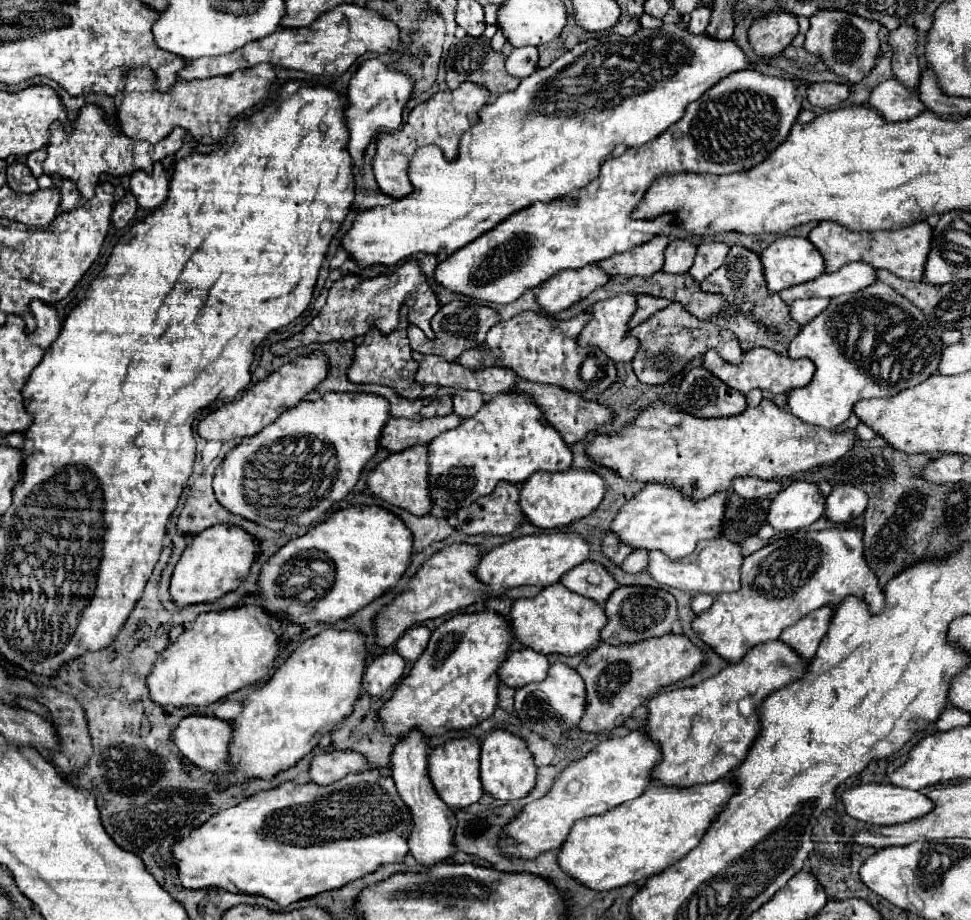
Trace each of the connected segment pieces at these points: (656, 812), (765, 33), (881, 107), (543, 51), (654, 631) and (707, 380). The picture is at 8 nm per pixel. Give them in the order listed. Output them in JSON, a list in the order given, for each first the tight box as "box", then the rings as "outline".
[{"box":[557,778,733,892],"outline":[[[731,778],[687,790],[651,784],[641,796],[605,814],[577,820],[557,854],[559,866],[573,880],[595,892],[639,884],[681,860],[701,840],[705,828],[709,828],[709,820],[725,808],[725,800],[733,788]]]},{"box":[747,12,797,58],"outline":[[[777,12],[777,16],[765,16],[765,20],[753,22],[749,26],[747,36],[757,56],[775,58],[791,44],[797,32],[797,18],[785,16],[785,12]]]},{"box":[867,78,925,122],"outline":[[[895,78],[877,84],[867,100],[867,104],[889,122],[909,120],[925,110],[915,90],[903,88]]]},{"box":[537,46,561,68],"outline":[[[539,46],[539,62],[537,62],[537,68],[545,68],[549,66],[561,52],[559,50],[553,50],[551,46]]]},{"box":[601,586,677,644],"outline":[[[619,586],[605,602],[607,624],[601,628],[601,640],[605,644],[635,644],[649,640],[653,636],[663,636],[671,632],[671,624],[677,618],[675,598],[661,588],[641,588],[641,586]]]},{"box":[677,366,747,418],"outline":[[[697,366],[687,372],[677,392],[677,406],[699,418],[737,416],[747,408],[745,396],[727,384],[721,384],[715,376],[709,376],[705,368]]]}]

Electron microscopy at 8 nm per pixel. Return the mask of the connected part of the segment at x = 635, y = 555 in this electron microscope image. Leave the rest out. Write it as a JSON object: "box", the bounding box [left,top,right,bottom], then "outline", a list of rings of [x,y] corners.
{"box":[621,552,649,574],"outline":[[[631,552],[625,562],[621,564],[621,570],[627,572],[627,574],[639,574],[645,570],[645,556],[649,552]]]}

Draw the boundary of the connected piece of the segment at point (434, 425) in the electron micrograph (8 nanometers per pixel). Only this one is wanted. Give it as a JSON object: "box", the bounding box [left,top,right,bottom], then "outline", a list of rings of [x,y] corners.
{"box":[379,414,461,452],"outline":[[[457,414],[435,416],[427,420],[423,418],[419,422],[405,418],[389,418],[381,430],[379,444],[389,452],[403,452],[405,448],[411,448],[415,444],[429,444],[435,436],[457,428],[459,424],[461,418]]]}

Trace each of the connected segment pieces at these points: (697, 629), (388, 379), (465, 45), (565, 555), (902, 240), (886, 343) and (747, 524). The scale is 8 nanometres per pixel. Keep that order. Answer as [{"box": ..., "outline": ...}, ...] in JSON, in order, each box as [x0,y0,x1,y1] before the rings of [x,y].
[{"box":[693,528,883,664],"outline":[[[831,528],[831,530],[801,530],[781,540],[767,544],[765,548],[747,556],[741,564],[741,588],[735,594],[721,594],[715,598],[713,606],[693,620],[693,632],[711,646],[719,658],[729,664],[739,662],[749,648],[761,642],[777,640],[779,634],[805,618],[809,612],[821,606],[839,606],[847,596],[857,596],[867,602],[871,614],[883,610],[883,590],[877,584],[873,572],[863,558],[863,530],[857,528]]]},{"box":[347,308,435,400],"outline":[[[407,308],[405,312],[401,310],[399,314],[399,326],[397,330],[393,330],[389,336],[381,334],[377,328],[371,328],[367,334],[365,334],[365,340],[361,338],[359,346],[355,348],[355,358],[353,358],[353,364],[349,366],[349,372],[347,372],[347,378],[355,384],[383,384],[383,386],[389,386],[393,388],[399,396],[407,398],[407,400],[423,400],[423,398],[431,398],[435,394],[435,386],[419,386],[413,376],[415,376],[415,370],[417,370],[417,362],[413,362],[411,358],[411,348],[409,348],[409,342],[407,342]]]},{"box":[445,36,519,104],"outline":[[[465,36],[463,40],[455,42],[451,46],[451,52],[445,58],[445,70],[447,70],[447,88],[449,90],[459,88],[461,82],[475,82],[475,84],[485,86],[489,90],[487,104],[493,104],[503,92],[511,92],[519,84],[517,78],[513,78],[505,72],[505,56],[501,52],[495,52],[489,46],[489,40],[485,36],[481,36],[481,38]]]},{"box":[473,532,589,596],"outline":[[[555,532],[555,534],[531,534],[521,536],[515,540],[507,540],[505,544],[489,550],[483,554],[479,564],[473,568],[475,578],[485,584],[485,592],[491,596],[501,596],[507,588],[517,586],[551,586],[559,582],[559,578],[571,570],[573,566],[585,562],[589,556],[589,544],[569,532]]]},{"box":[807,222,931,282],"outline":[[[819,222],[807,236],[825,260],[825,272],[837,272],[849,262],[867,262],[877,270],[889,270],[901,280],[921,282],[925,256],[931,244],[931,226],[927,222],[911,224],[909,228],[889,232],[851,232],[833,222]]]},{"box":[787,282,943,430],"outline":[[[875,282],[855,294],[843,294],[833,298],[831,304],[819,316],[815,316],[809,324],[805,324],[799,330],[799,334],[791,340],[787,348],[789,358],[793,360],[809,358],[815,364],[815,376],[807,386],[795,388],[787,394],[787,406],[791,414],[795,414],[797,418],[809,424],[833,430],[849,418],[853,404],[857,400],[895,396],[897,392],[927,380],[931,374],[937,372],[941,350],[943,350],[943,342],[937,330],[925,324],[925,316],[921,316],[921,310],[913,308],[909,300],[893,292],[893,288],[889,288],[887,284]]]},{"box":[721,494,769,544],"outline":[[[729,494],[725,504],[725,516],[721,524],[721,536],[739,544],[747,536],[759,532],[765,524],[765,516],[769,512],[769,500],[743,500],[737,494]]]}]

